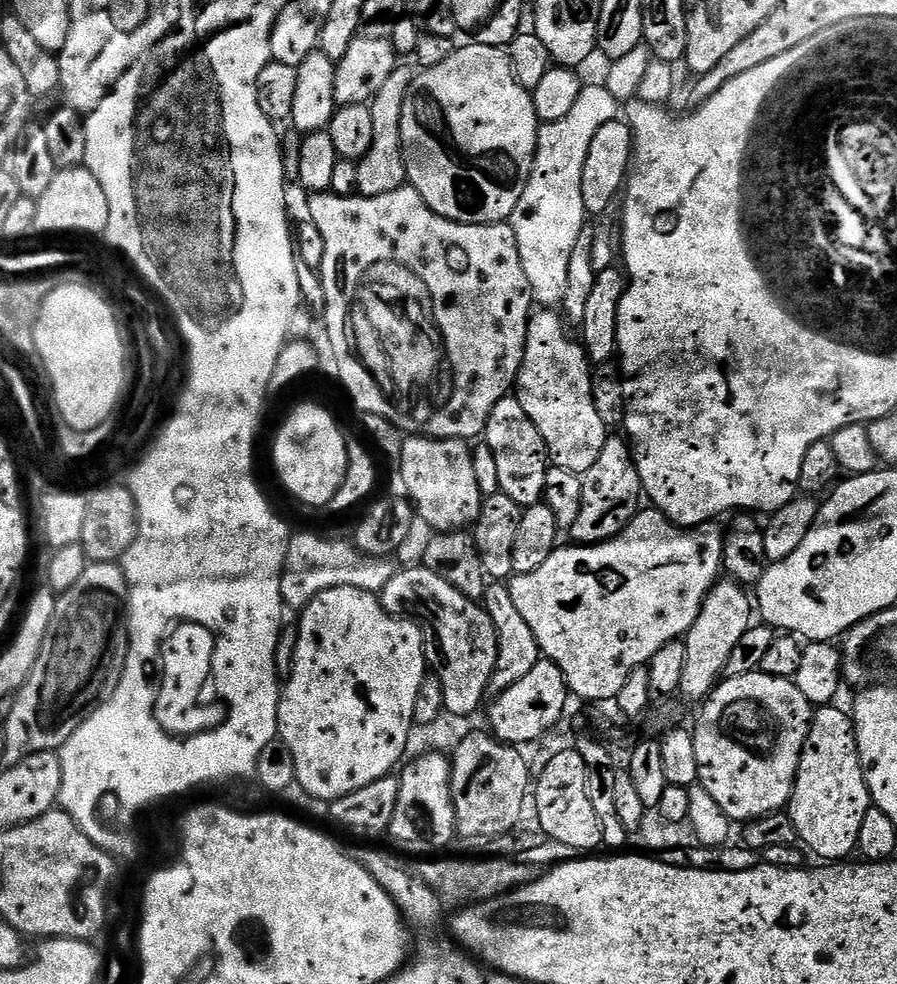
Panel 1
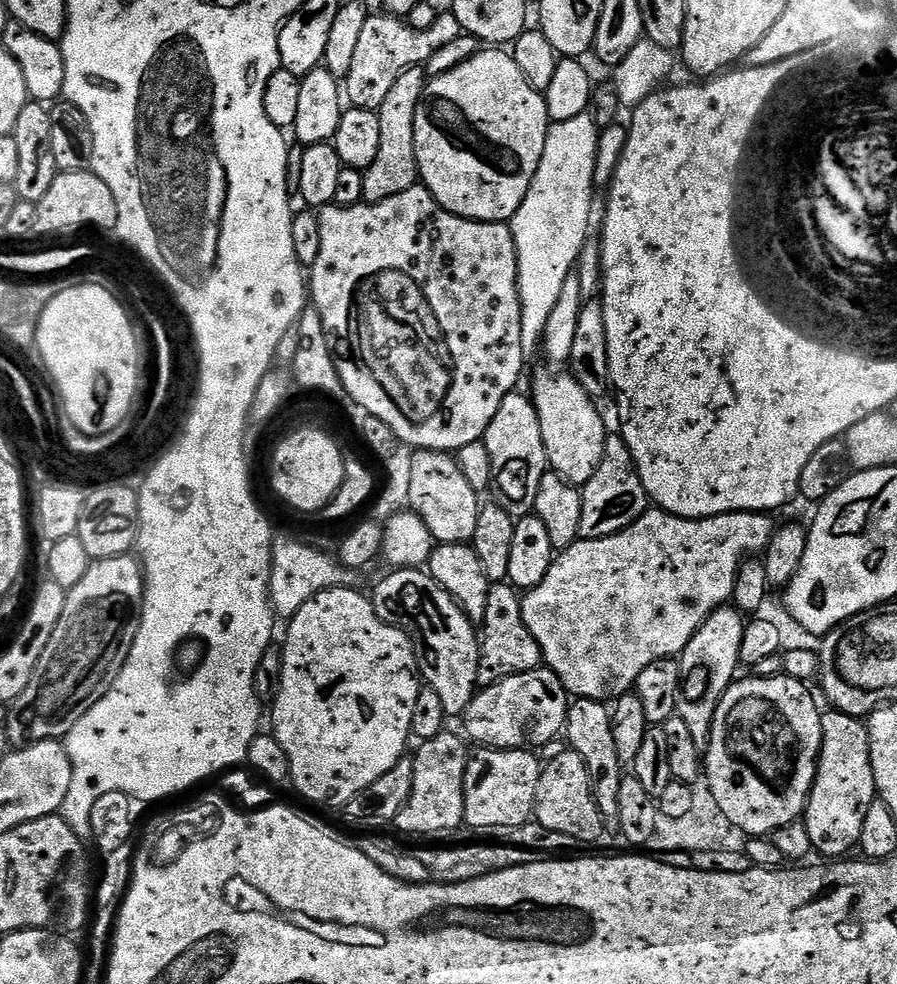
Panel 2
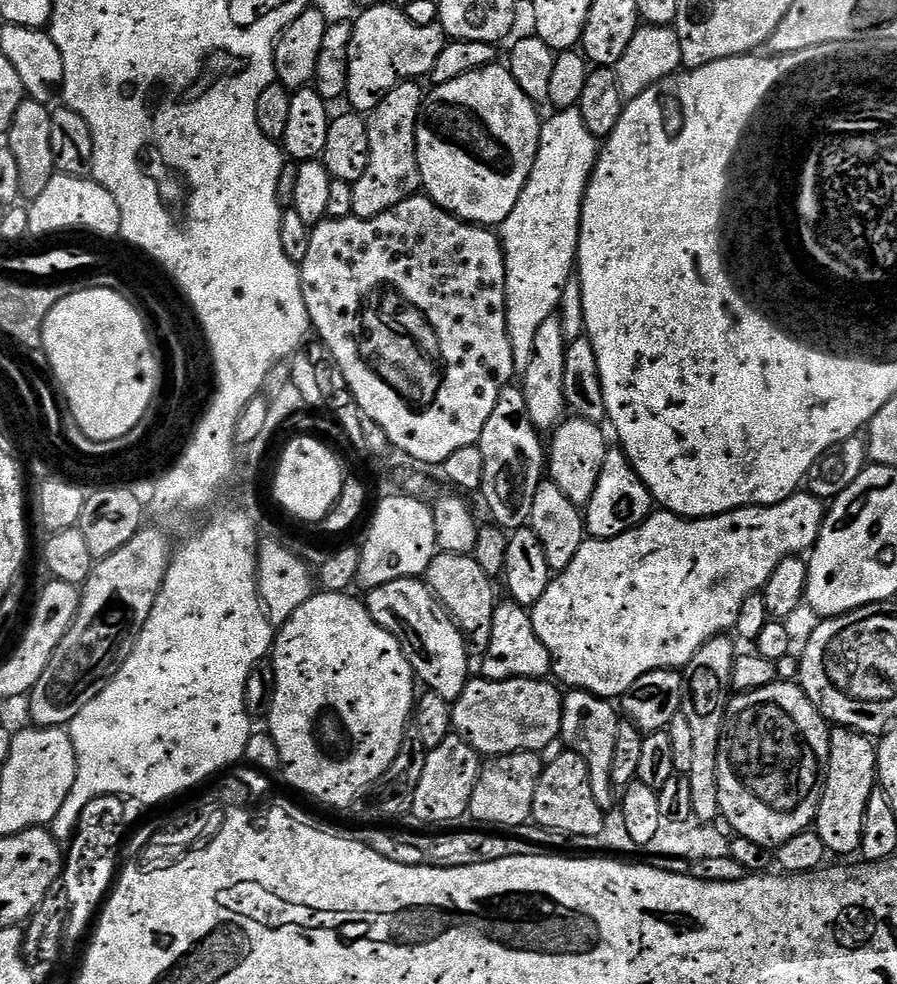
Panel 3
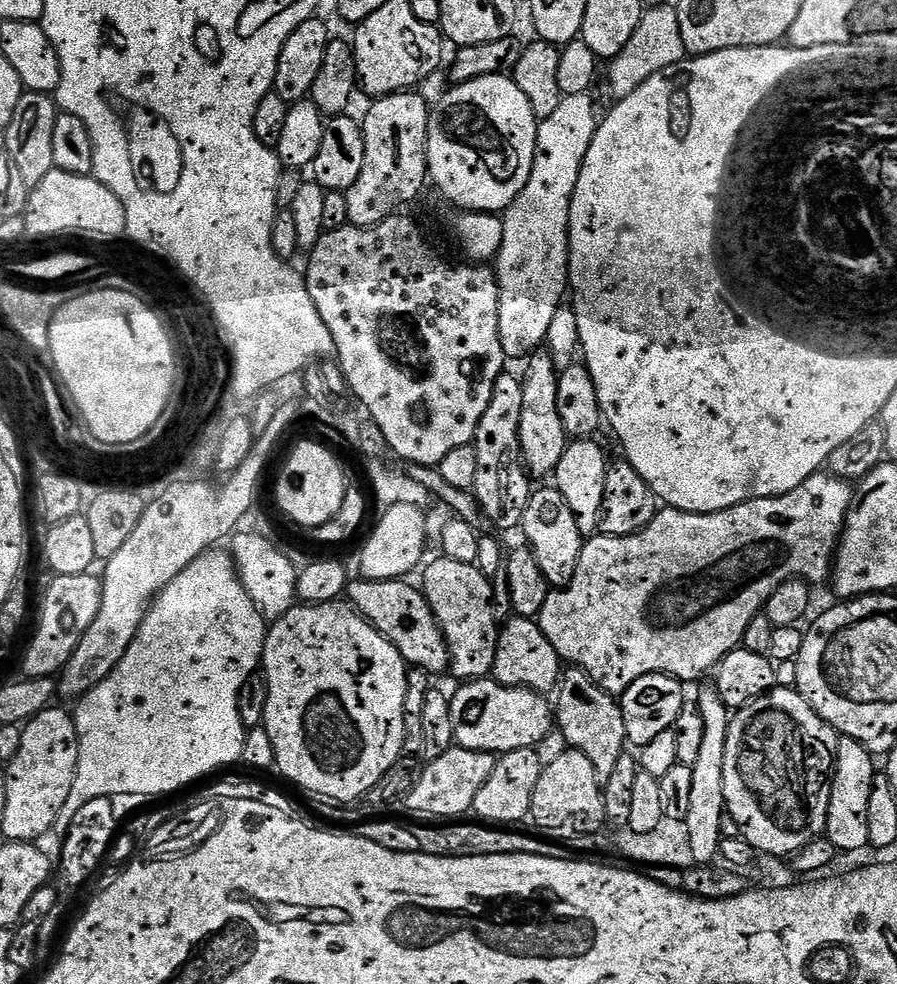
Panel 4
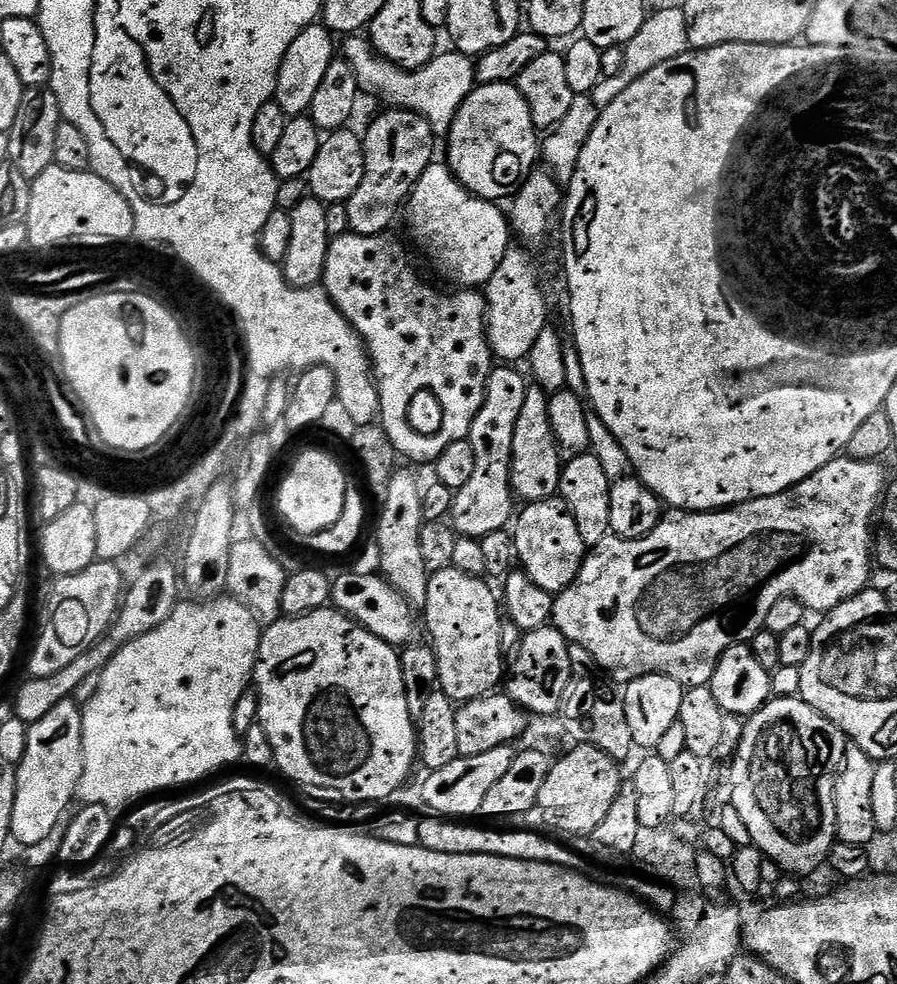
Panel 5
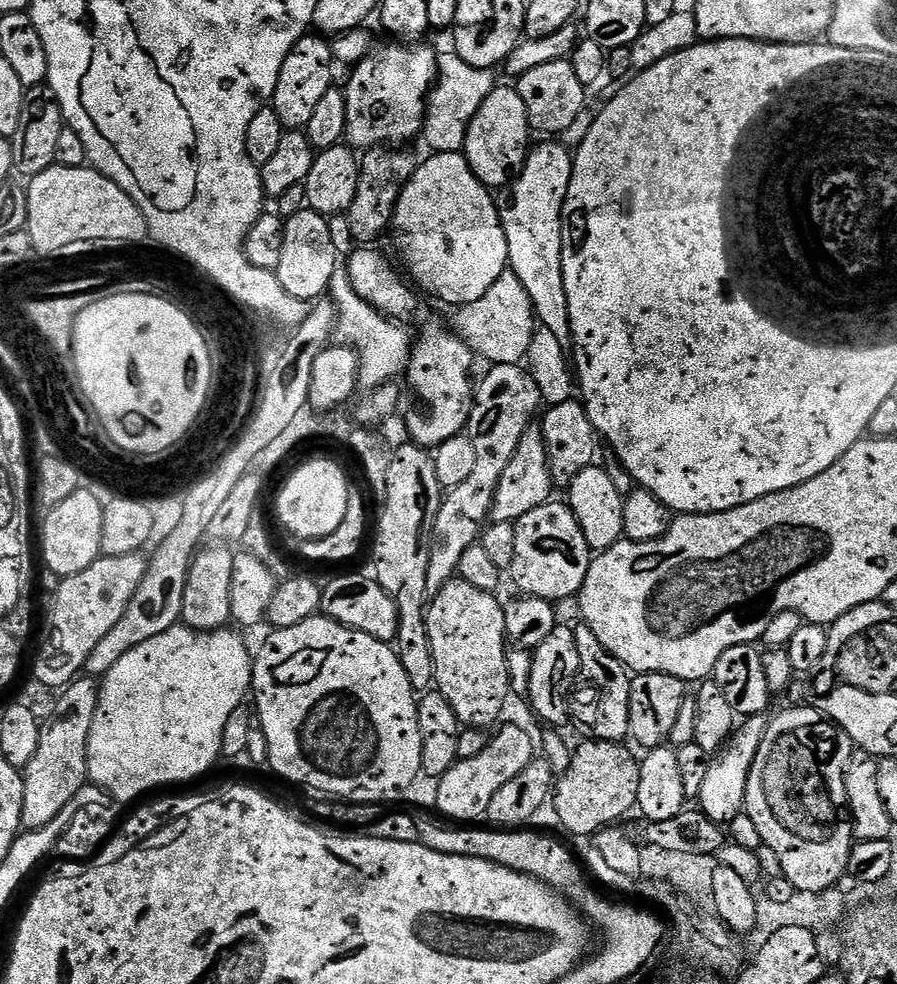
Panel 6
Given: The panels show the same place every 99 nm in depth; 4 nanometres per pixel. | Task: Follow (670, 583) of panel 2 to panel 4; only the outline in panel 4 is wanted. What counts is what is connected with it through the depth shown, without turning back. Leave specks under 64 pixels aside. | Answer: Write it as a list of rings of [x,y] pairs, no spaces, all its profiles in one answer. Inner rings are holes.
[[[817,474],[806,478],[802,486],[781,496],[748,500],[745,504],[739,504],[721,512],[679,512],[677,508],[664,506],[657,511],[656,517],[641,532],[635,532],[633,536],[597,534],[585,539],[572,581],[565,588],[549,591],[546,606],[542,606],[538,617],[542,634],[550,638],[550,646],[558,650],[561,661],[565,665],[581,668],[597,686],[617,698],[623,696],[631,684],[638,682],[638,678],[655,672],[662,672],[665,676],[675,676],[681,682],[696,680],[699,676],[706,675],[707,672],[709,675],[726,654],[730,654],[735,648],[743,645],[746,626],[750,626],[750,622],[754,622],[754,618],[763,613],[764,604],[770,598],[770,594],[774,594],[774,590],[778,590],[782,582],[797,578],[809,582],[829,579],[836,555],[836,546],[840,543],[840,534],[844,531],[844,520],[852,508],[853,499],[854,488],[849,481],[829,474]]]

